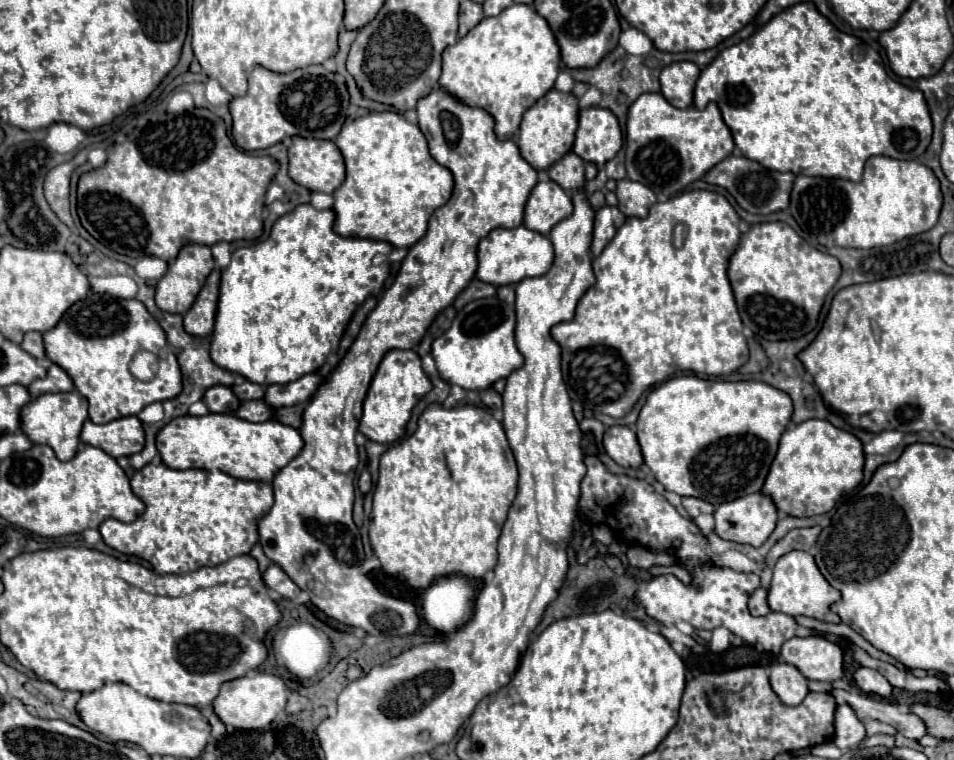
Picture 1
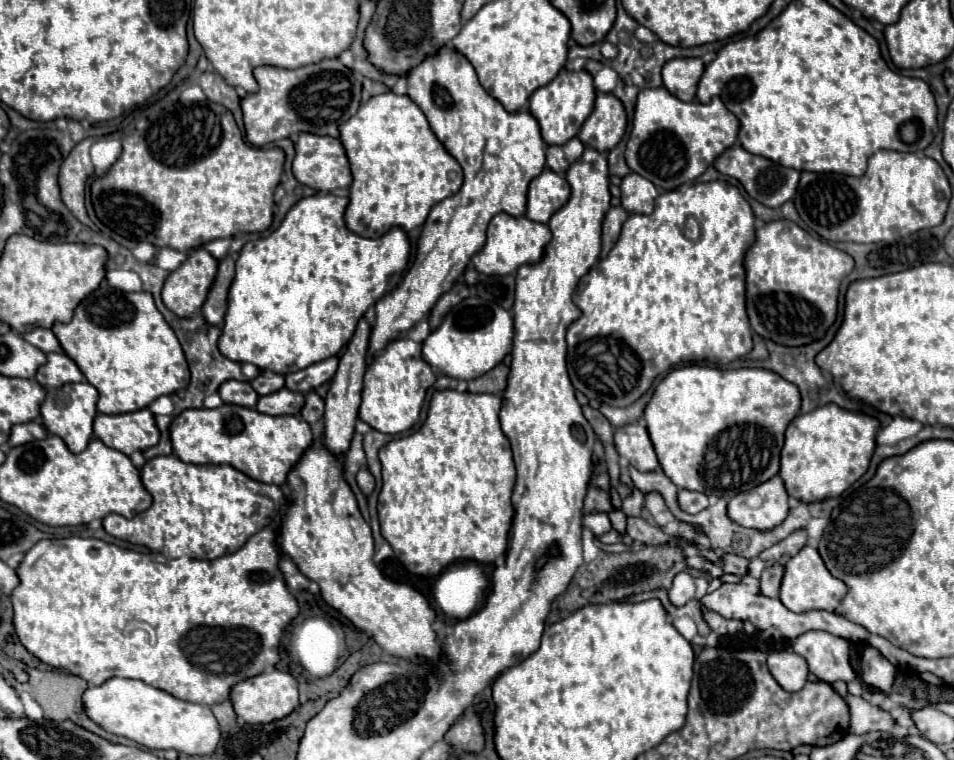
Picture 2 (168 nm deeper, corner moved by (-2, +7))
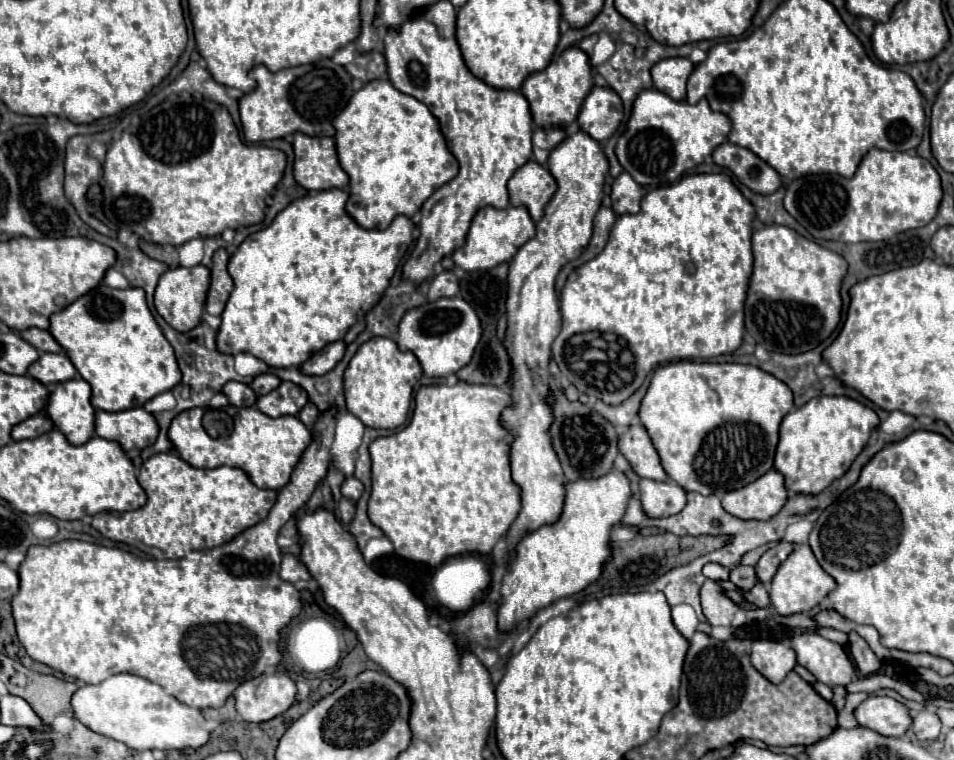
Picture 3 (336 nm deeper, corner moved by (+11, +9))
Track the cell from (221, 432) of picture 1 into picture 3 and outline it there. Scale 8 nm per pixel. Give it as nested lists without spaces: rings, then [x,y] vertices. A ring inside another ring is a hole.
[[[236,406],[224,408],[224,412],[232,418],[232,430],[228,432],[228,436],[212,438],[202,426],[204,412],[206,408],[190,408],[174,416],[168,428],[168,438],[174,450],[180,454],[184,462],[188,462],[194,468],[218,468],[218,466],[240,468],[258,488],[280,490],[282,486],[286,486],[294,464],[298,462],[300,454],[312,440],[310,430],[298,420],[298,416],[270,418],[256,408],[236,408]]]

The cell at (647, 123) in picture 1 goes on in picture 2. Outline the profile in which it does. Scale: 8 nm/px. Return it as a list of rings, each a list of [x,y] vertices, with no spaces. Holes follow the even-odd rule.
[[[663,86],[645,88],[639,92],[639,98],[637,98],[633,128],[631,128],[631,136],[625,150],[625,160],[635,174],[651,180],[655,186],[663,190],[675,190],[685,182],[691,182],[697,176],[701,176],[715,162],[715,158],[737,140],[737,132],[739,132],[739,120],[735,118],[735,114],[731,114],[723,106],[723,102],[717,96],[709,104],[701,104],[701,102],[683,102],[671,96]]]

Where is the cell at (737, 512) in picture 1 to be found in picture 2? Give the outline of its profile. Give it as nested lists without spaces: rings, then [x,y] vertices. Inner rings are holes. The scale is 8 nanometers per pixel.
[[[773,476],[753,490],[731,498],[727,512],[741,526],[755,530],[773,530],[787,518],[787,500],[789,496],[781,476]]]

